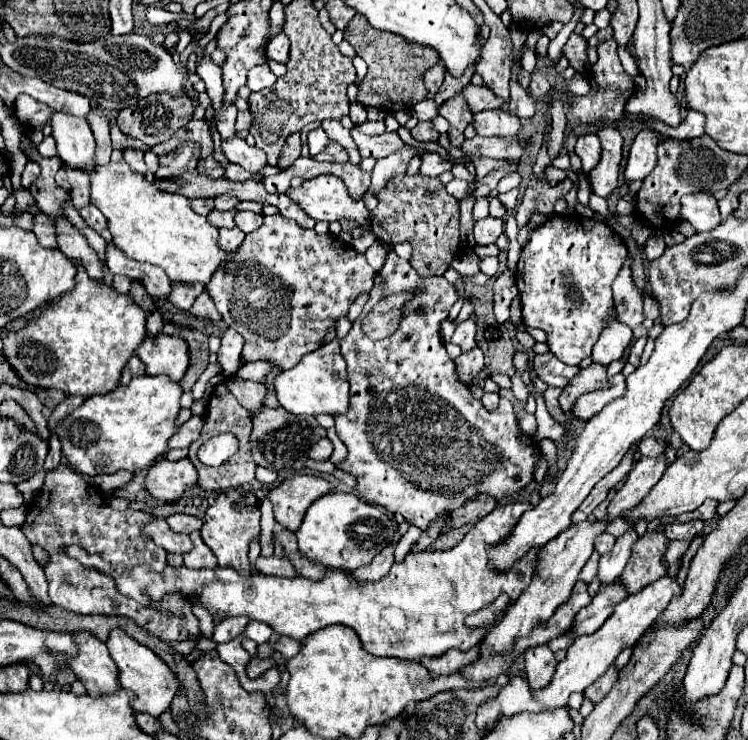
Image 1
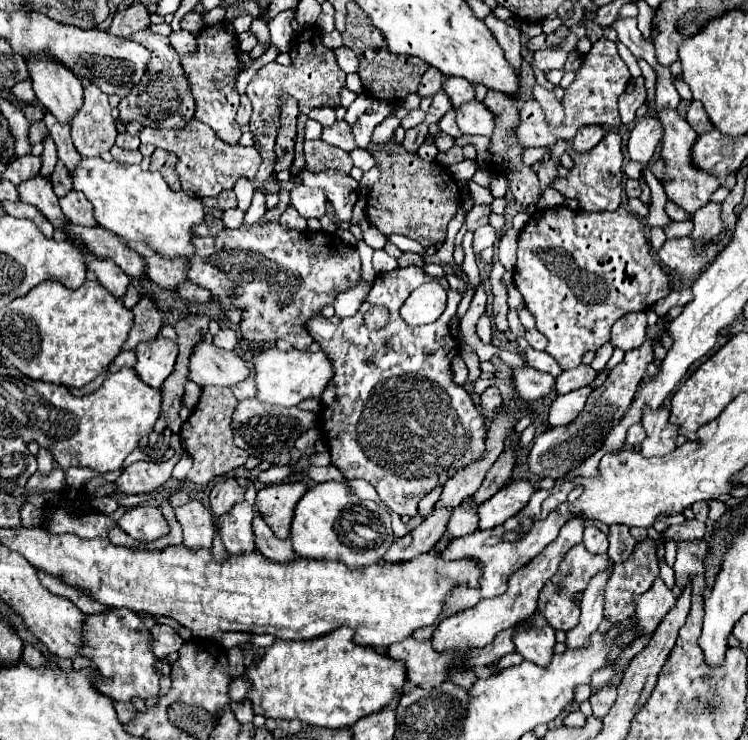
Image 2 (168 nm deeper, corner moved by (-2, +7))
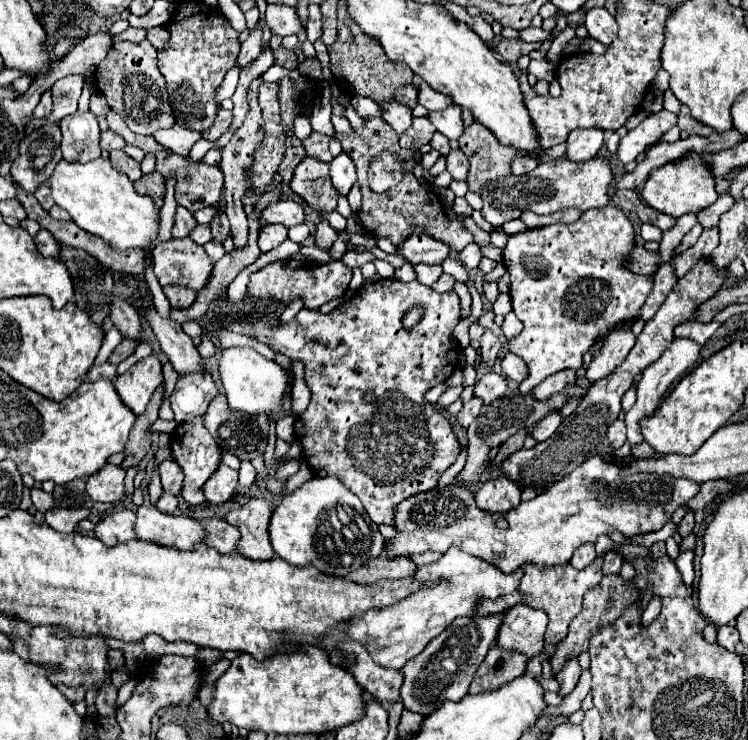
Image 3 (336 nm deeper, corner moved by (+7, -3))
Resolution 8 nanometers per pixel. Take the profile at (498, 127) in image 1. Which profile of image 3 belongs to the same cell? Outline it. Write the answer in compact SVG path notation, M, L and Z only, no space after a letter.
M449 106L445 110L429 112L427 114L429 122L437 128L437 132L445 134L449 140L459 140L463 134L463 120L461 120L461 108L459 106Z

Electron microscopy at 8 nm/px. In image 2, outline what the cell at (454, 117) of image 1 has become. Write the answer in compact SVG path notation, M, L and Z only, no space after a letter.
M450 108L448 114L440 120L440 128L442 128L444 134L448 134L448 136L452 136L452 138L460 138L462 132L458 130L458 124L456 124L456 118L454 118L454 110L456 110L456 108Z

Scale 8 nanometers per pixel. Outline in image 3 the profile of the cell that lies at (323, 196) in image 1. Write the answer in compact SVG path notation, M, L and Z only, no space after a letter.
M279 200L273 204L267 204L259 212L259 224L283 224L285 228L291 228L295 224L303 224L303 208L293 200Z

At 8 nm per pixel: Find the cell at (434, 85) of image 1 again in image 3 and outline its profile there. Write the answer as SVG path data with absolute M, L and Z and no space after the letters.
M413 84L401 86L401 88L397 88L397 92L395 92L393 98L395 98L397 102L405 104L407 108L415 108L415 106L417 106L417 88L415 88Z

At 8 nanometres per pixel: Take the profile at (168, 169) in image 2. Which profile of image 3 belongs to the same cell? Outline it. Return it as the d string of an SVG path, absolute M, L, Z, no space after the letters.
M159 172L145 174L139 182L135 182L135 188L143 196L153 196L153 200L157 202L157 210L161 210L163 194L165 194L165 178Z

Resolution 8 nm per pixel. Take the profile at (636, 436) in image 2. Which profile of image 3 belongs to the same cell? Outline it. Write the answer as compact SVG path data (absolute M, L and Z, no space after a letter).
M615 420L613 424L609 424L607 428L607 438L613 450L619 450L625 444L625 422L623 420Z

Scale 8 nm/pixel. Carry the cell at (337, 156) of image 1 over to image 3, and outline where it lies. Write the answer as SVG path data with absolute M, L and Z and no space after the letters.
M311 156L301 160L289 186L317 212L329 212L337 206L337 190L331 184L329 164L323 164Z

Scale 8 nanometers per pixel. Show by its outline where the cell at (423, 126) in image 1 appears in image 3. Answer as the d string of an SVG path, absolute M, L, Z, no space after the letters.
M391 100L391 102L381 102L379 108L383 110L381 118L387 124L391 124L397 134L403 134L411 126L413 116L411 116L411 110L405 108L405 104L397 104L395 100Z

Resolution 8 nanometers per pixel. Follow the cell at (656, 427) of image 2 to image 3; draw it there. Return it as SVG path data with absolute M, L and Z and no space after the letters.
M675 338L673 344L661 354L661 358L659 358L657 362L649 364L649 368L645 368L645 372L641 374L641 380L639 380L639 384L637 384L637 402L635 402L635 406L633 406L633 408L627 412L627 416L625 416L625 424L627 424L627 440L629 440L631 446L643 442L643 436L641 436L641 432L639 432L639 420L655 412L657 404L661 402L663 394L671 388L673 380L679 378L687 368L691 368L691 366L695 364L695 360L699 358L701 348L703 348L703 346L697 344L697 342L691 340L691 338Z

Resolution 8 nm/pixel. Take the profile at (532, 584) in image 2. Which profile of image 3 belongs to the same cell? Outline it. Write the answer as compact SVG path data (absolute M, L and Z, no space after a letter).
M503 614L499 616L461 616L453 620L449 628L445 628L437 638L433 638L421 654L409 660L399 672L403 674L403 684L401 684L401 702L405 710L429 716L433 714L445 700L461 700L469 684L481 666L483 658L487 656L489 648L497 640L497 630L501 626Z

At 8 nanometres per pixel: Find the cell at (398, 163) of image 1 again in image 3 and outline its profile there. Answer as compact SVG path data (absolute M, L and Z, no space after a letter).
M415 118L413 124L401 134L401 148L421 148L423 144L429 144L433 138L433 124L429 122L429 118Z

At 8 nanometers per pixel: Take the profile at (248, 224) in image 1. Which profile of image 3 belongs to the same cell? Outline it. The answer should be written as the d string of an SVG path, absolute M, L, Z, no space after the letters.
M197 224L197 228L193 228L193 232L189 236L191 236L193 242L197 242L197 244L203 246L205 242L211 240L211 230L209 230L207 224Z

